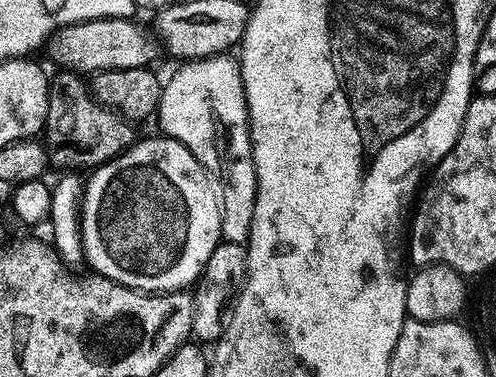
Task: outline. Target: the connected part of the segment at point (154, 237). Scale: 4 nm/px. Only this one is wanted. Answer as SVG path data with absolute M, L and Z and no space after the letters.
M157 135L150 137L147 141L135 140L134 144L123 149L117 157L107 161L106 164L98 166L89 174L85 182L82 198L80 200L80 222L82 225L82 251L85 264L90 264L95 274L115 281L117 285L127 285L129 289L145 291L151 295L165 295L175 291L186 291L197 282L202 275L204 263L208 263L208 255L218 245L222 235L222 206L220 204L220 193L212 180L211 174L206 168L187 151L184 146L173 137Z

